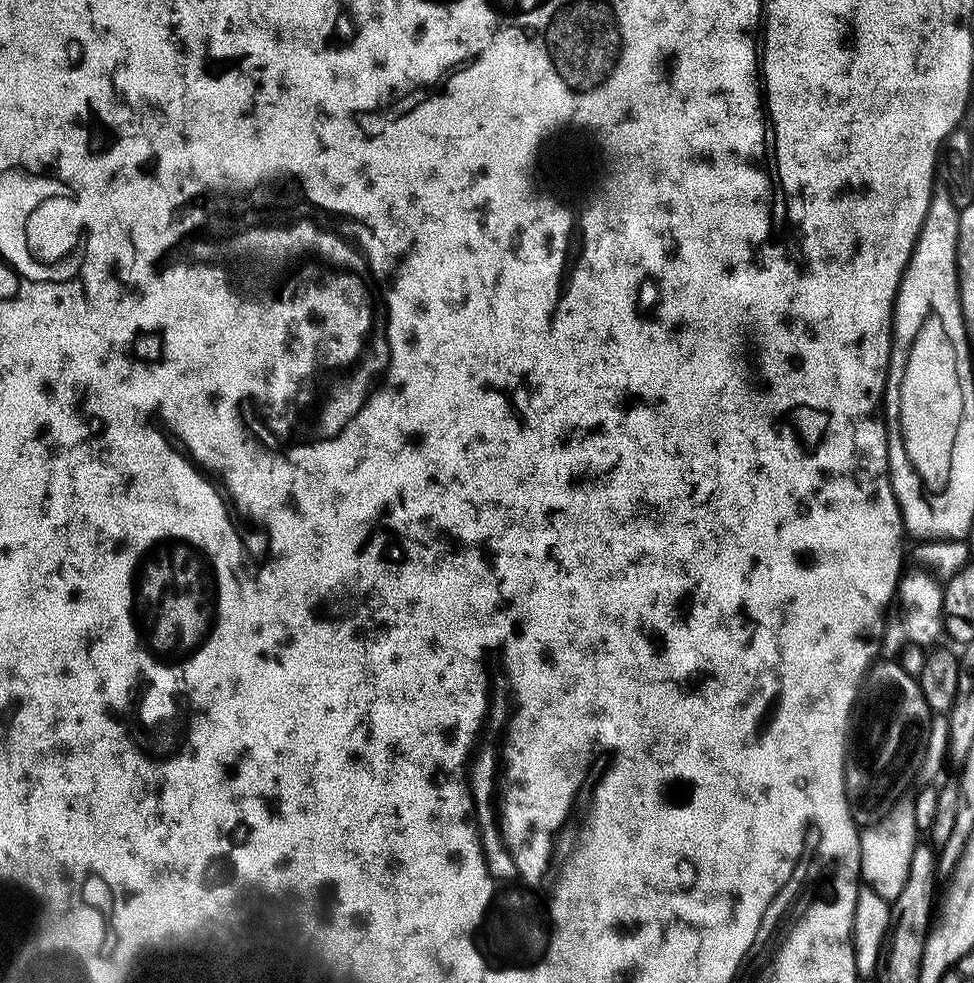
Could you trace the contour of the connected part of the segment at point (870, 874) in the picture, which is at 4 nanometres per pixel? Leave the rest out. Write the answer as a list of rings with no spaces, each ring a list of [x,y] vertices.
[[[901,798],[881,820],[867,825],[860,833],[860,874],[863,883],[884,900],[896,900],[898,894],[902,894],[902,886],[906,886],[917,843],[914,799]]]

